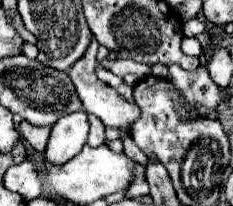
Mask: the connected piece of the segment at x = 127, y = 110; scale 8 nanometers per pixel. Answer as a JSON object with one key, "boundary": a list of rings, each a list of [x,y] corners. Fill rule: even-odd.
{"boundary":[[[92,38],[86,54],[68,70],[68,76],[82,100],[82,106],[88,114],[98,116],[104,126],[120,128],[132,124],[140,116],[140,108],[136,104],[128,104],[114,88],[98,80],[94,74],[98,40]]]}

